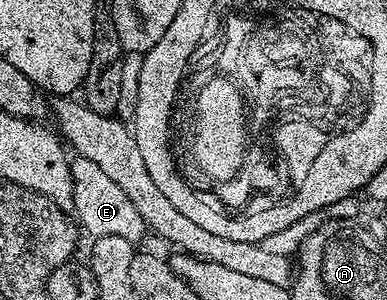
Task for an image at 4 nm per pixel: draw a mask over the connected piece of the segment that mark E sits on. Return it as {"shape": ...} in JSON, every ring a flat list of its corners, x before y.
{"shape":[[71,157,70,175,72,176,72,210,73,208,75,210,73,213,76,215,77,225,81,229,83,226,90,233,91,239,100,236,121,236,123,240,138,244,141,243,142,237,147,237,144,216,140,216,132,200,124,196,124,188,120,188,116,180,111,180,93,160]]}

